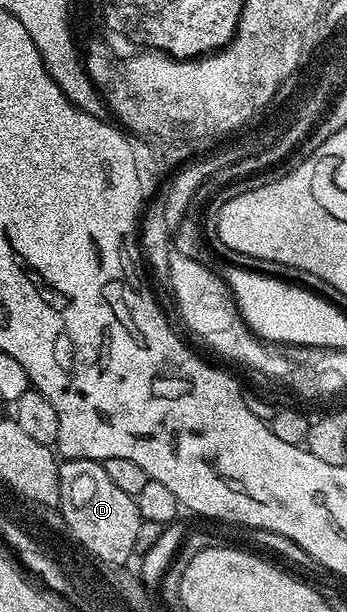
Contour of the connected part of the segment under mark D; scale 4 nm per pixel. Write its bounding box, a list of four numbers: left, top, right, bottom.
[57,460,143,567]

